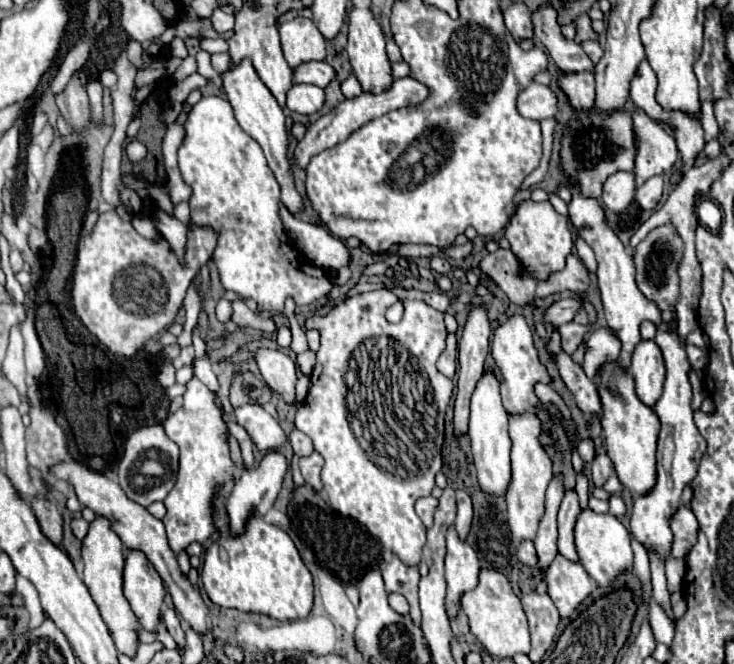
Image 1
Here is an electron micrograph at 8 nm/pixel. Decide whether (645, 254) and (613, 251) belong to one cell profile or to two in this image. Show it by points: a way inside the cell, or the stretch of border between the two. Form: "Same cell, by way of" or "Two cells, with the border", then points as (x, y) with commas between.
Two cells, with the border (631, 253), (636, 266), (636, 283), (639, 290), (645, 296), (656, 299), (660, 303), (660, 307), (665, 308)

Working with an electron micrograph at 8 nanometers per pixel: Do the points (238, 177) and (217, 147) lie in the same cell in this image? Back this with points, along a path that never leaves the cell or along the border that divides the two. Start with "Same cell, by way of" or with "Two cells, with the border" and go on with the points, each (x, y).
Same cell, by way of (223, 161)

